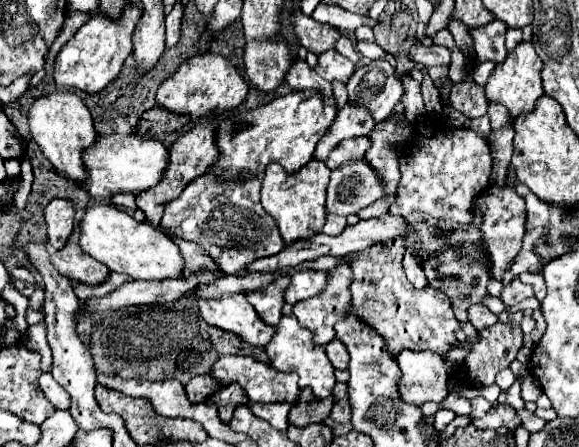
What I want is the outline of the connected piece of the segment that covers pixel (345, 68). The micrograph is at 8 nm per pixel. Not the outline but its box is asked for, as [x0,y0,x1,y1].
[316,51,354,83]

